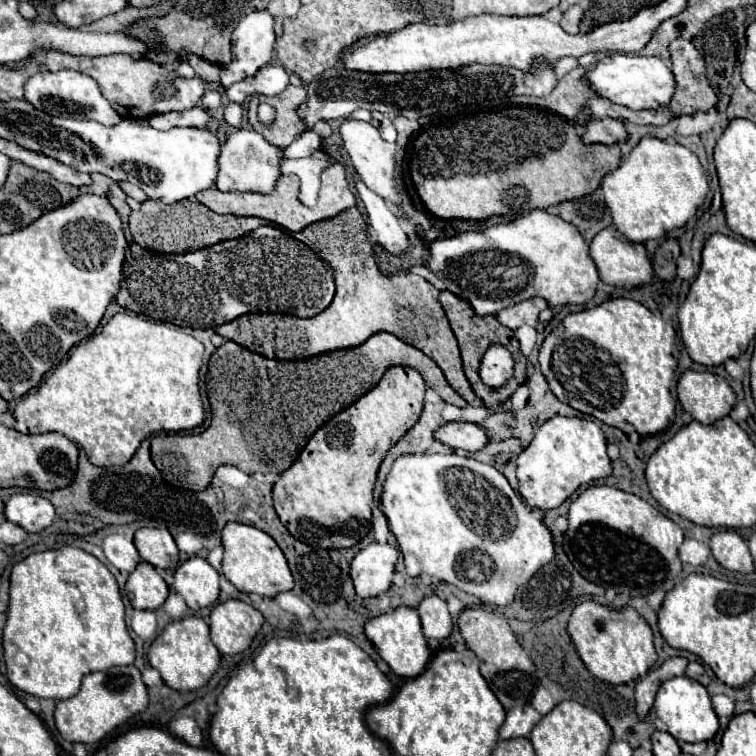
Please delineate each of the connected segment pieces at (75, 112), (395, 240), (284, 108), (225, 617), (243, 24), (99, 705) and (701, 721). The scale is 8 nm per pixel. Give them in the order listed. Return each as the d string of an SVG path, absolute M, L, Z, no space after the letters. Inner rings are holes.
M41 70L41 72L33 74L25 82L25 100L51 116L63 116L63 118L75 118L75 120L95 120L105 126L115 126L123 120L115 112L111 102L101 94L97 80L83 72L77 72L77 70L59 70L59 72Z
M353 174L355 180L355 188L357 188L357 196L361 198L361 202L365 204L367 210L367 224L369 228L375 232L377 242L391 254L401 254L409 242L407 236L401 228L401 220L391 212L389 204L375 192L371 192L363 180L359 180L359 174Z
M289 84L279 96L253 96L247 108L249 124L269 142L293 142L303 132L303 122L297 118L295 108L305 100L305 94L303 86ZM263 102L275 108L275 120L269 126L257 118L257 106Z
M227 600L213 608L209 616L211 640L221 654L247 650L263 626L263 614L243 600Z
M267 10L247 14L233 32L233 62L221 70L221 86L253 76L273 56L275 18Z
M113 666L109 672L91 672L83 678L75 696L59 700L55 708L55 724L67 742L93 744L111 734L119 724L143 712L149 704L147 686L141 680L137 666Z
M677 676L661 684L655 696L655 714L667 724L667 732L671 732L671 736L679 742L707 742L713 740L719 730L717 714L711 706L707 688L687 676Z

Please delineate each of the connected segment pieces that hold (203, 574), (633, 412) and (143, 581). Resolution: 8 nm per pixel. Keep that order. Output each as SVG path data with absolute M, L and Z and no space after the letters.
M191 558L175 570L173 582L191 610L211 606L219 598L219 572L205 558Z
M613 298L613 300L607 300L607 302L603 302L603 304L595 306L595 308L569 314L569 316L561 322L561 326L559 326L557 330L553 330L553 332L545 338L545 342L543 342L541 350L539 350L539 364L541 364L541 372L543 372L543 376L547 378L547 382L549 382L551 390L553 390L553 394L555 394L561 402L569 404L571 408L575 408L575 410L579 410L579 412L583 412L583 414L587 414L587 416L593 416L593 418L601 420L601 422L607 424L607 426L615 426L615 428L625 430L625 422L629 422L629 424L637 430L639 436L649 436L649 434L659 434L659 432L663 432L675 417L675 407L677 403L677 398L674 396L677 382L675 376L675 368L677 368L676 348L677 333L676 330L673 330L671 324L663 322L663 320L661 320L659 316L655 316L649 308L645 308L643 304L639 304L639 302L635 302L635 300L629 300L629 298Z
M141 562L131 574L125 584L125 592L131 600L131 606L137 610L157 610L163 606L169 594L169 586L157 574L157 570Z

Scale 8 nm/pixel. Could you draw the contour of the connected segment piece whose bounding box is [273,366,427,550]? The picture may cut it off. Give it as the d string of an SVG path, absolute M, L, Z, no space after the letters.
M393 366L389 368L381 382L371 388L365 396L361 396L355 404L333 416L323 428L315 432L309 444L303 448L295 464L279 476L273 486L273 506L279 514L283 526L301 542L313 548L327 550L343 550L355 546L363 540L371 530L371 504L373 504L373 484L377 478L377 470L387 450L411 428L417 424L423 412L423 396L425 382L421 374L413 368Z

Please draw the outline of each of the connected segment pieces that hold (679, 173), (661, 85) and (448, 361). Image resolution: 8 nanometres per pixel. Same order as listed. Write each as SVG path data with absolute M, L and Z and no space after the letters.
M645 136L631 150L625 162L609 172L601 190L613 214L613 226L631 242L647 242L685 226L707 196L707 174L699 158L681 144L669 144L653 136Z
M611 54L605 56L597 66L587 74L591 88L617 104L623 104L633 110L643 108L661 108L671 102L675 94L675 76L667 64L663 64L657 56L641 56L641 54Z
M347 208L329 220L315 222L291 235L317 252L333 268L337 294L329 308L307 320L287 314L247 314L217 326L217 334L265 358L303 360L331 350L353 348L377 332L389 332L425 352L443 370L455 392L471 406L483 406L483 400L475 396L469 380L465 378L457 338L437 300L437 288L417 274L383 276L373 256L365 218L357 208Z

